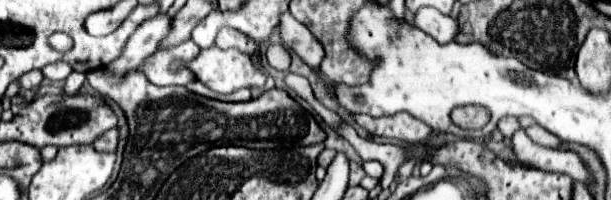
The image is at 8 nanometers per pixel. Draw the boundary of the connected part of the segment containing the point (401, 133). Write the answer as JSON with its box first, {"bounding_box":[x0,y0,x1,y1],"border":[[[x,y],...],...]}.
{"bounding_box":[353,112,433,142],"border":[[[407,112],[381,118],[373,118],[367,114],[353,114],[353,118],[359,126],[363,126],[367,132],[375,136],[397,138],[403,142],[423,142],[433,132],[425,122],[409,116]]]}

